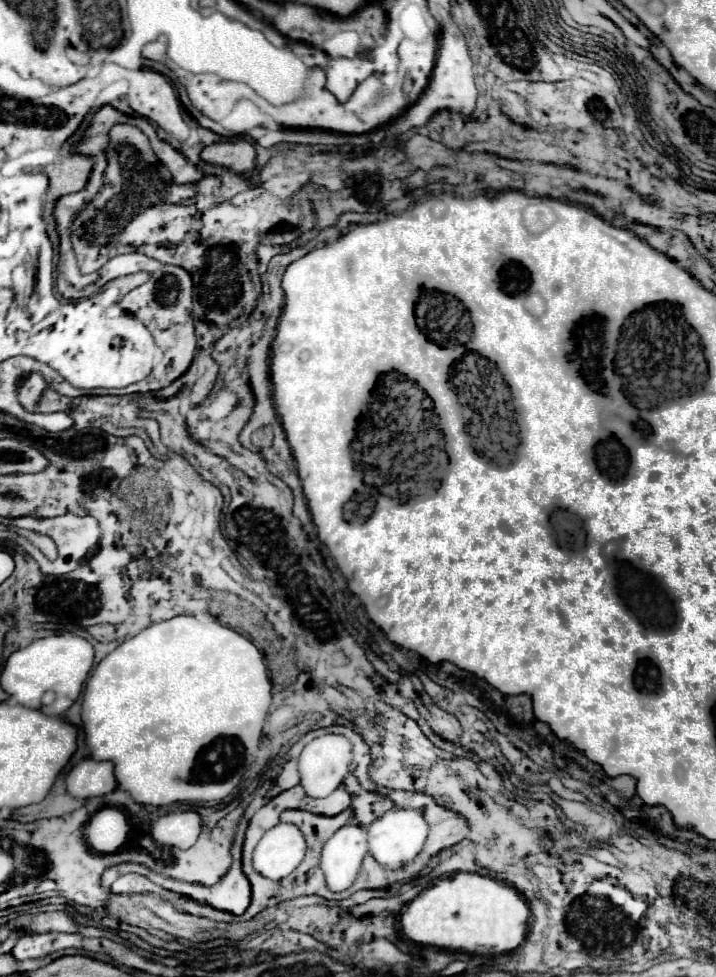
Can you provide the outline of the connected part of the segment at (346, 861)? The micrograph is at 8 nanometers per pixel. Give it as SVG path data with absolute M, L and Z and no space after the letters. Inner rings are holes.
M351 823L341 827L323 847L321 869L331 891L345 891L355 881L361 861L367 855L367 833Z

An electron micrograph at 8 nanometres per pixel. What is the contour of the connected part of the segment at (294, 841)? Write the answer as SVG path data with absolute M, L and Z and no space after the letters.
M291 823L269 829L253 851L253 869L267 879L287 877L305 857L305 839Z

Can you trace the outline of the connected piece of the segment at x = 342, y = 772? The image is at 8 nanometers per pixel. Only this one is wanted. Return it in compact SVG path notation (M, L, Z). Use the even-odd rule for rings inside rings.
M323 735L305 745L299 755L299 775L301 785L309 797L327 797L333 793L351 771L351 743L343 735Z

